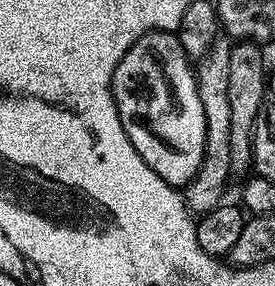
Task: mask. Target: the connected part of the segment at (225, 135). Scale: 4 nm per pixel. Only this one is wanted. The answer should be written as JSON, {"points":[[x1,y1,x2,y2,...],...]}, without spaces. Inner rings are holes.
{"points":[[226,35,216,37,211,50,197,61,195,69,197,95,205,111,205,147,201,167,185,189,185,200,195,215,208,213,218,207,224,200,223,188,227,185,227,177,232,174,229,155,229,55,232,44,232,38]]}

